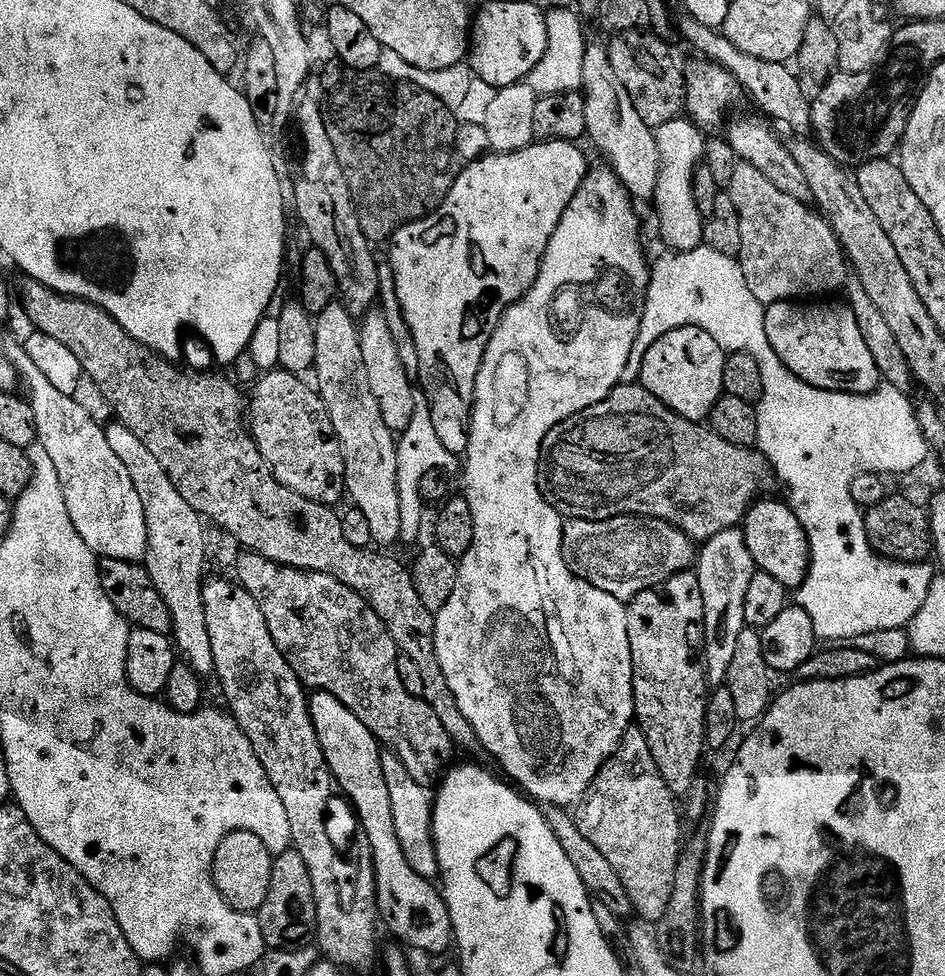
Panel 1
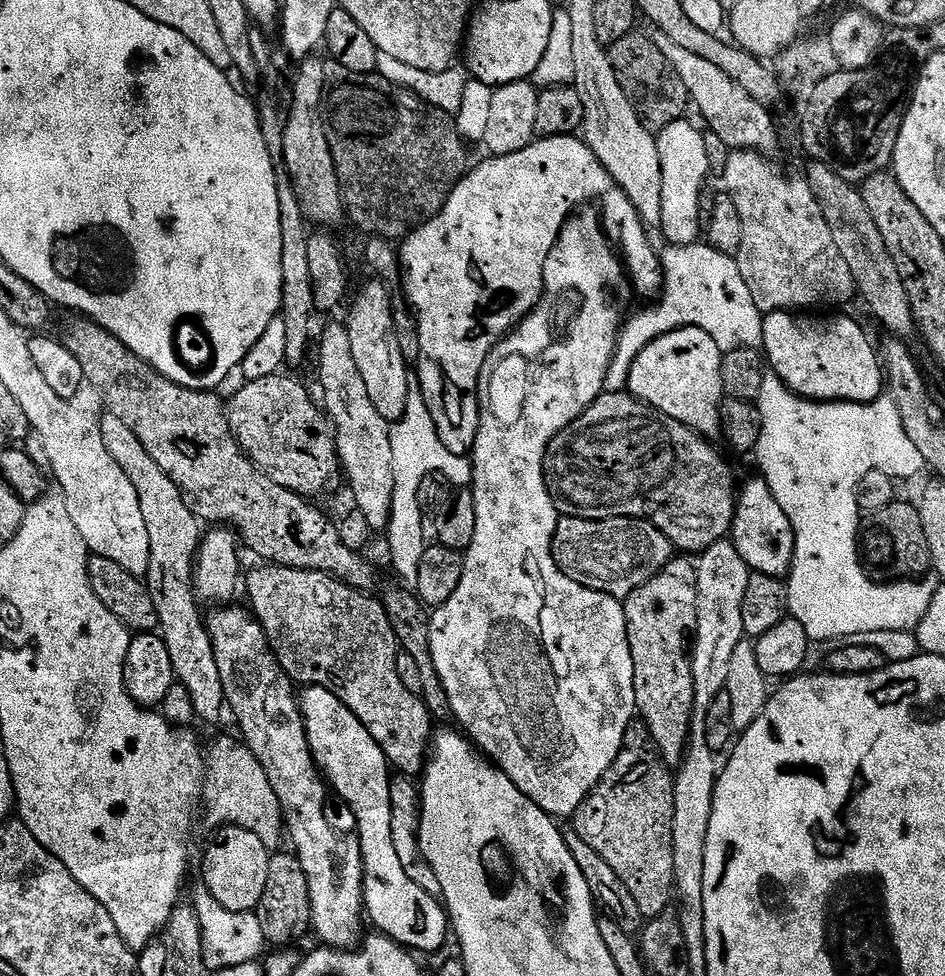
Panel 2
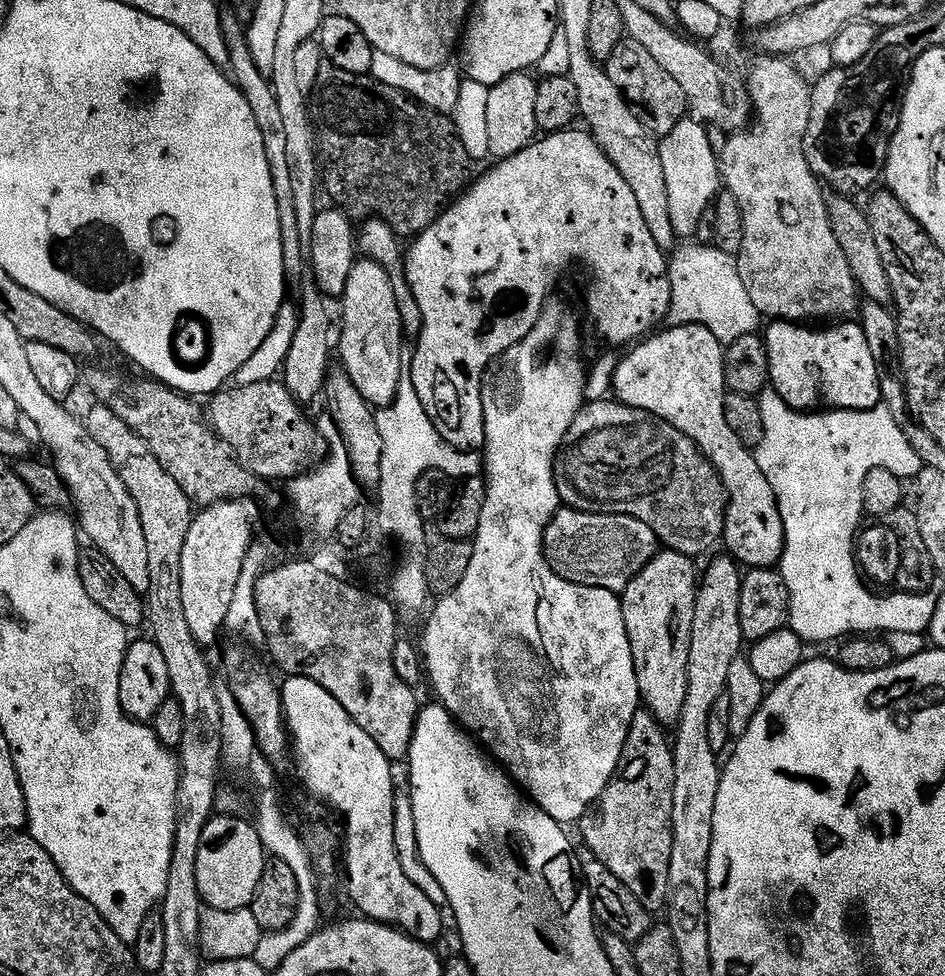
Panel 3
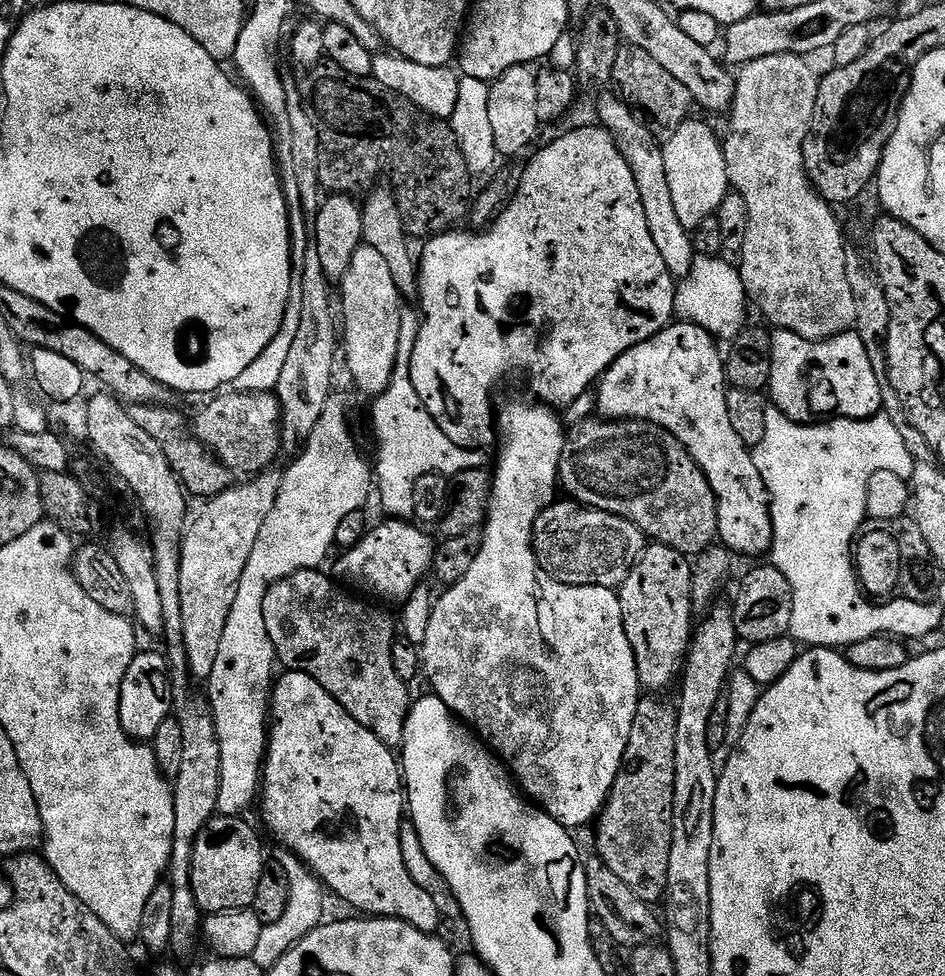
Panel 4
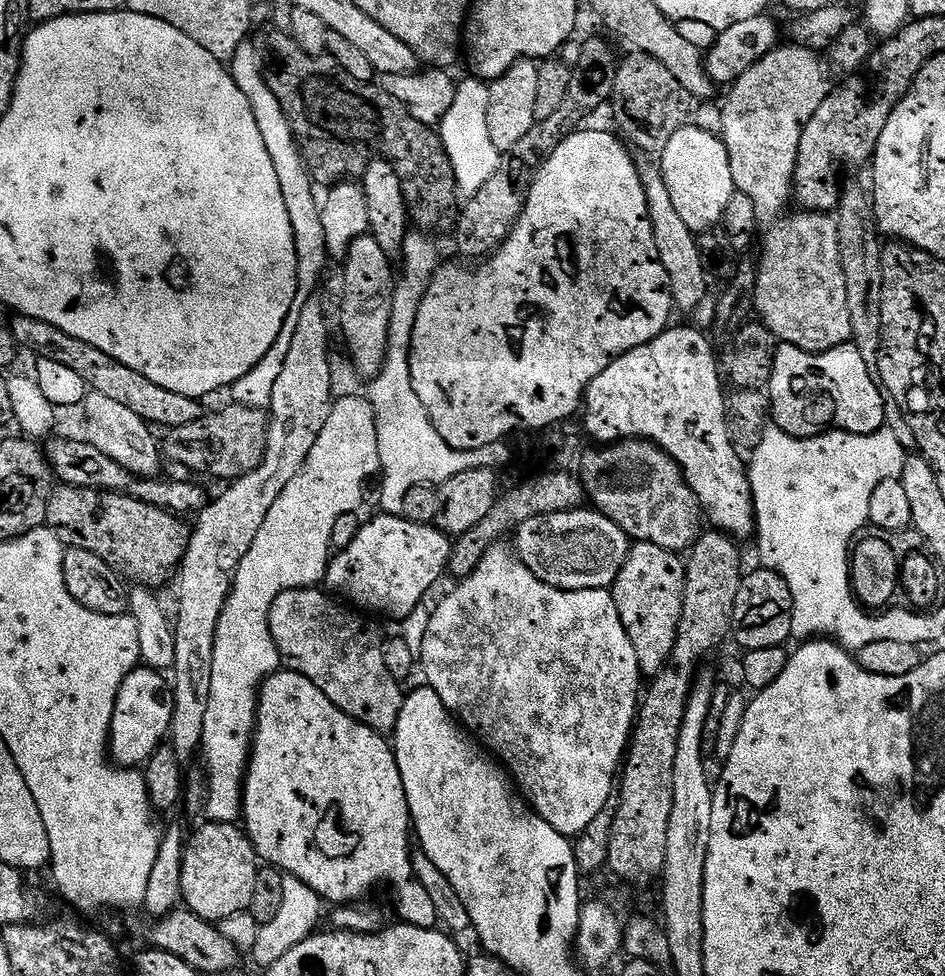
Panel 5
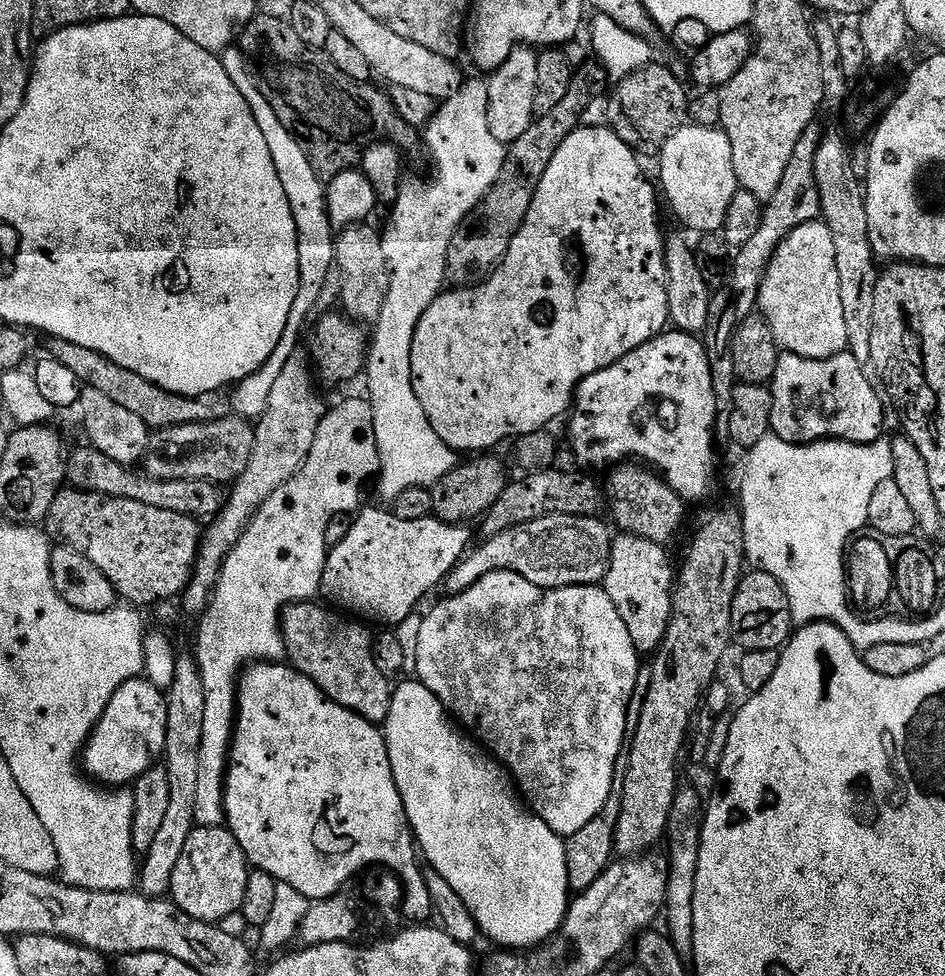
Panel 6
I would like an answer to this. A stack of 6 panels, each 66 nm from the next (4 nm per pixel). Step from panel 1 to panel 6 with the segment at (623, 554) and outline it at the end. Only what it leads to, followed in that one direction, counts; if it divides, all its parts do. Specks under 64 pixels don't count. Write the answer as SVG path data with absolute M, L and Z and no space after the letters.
M543 516L537 520L526 522L522 526L514 526L502 534L485 539L471 549L463 560L450 570L450 574L444 579L442 588L448 596L457 596L459 592L465 592L474 586L486 574L503 570L513 572L526 582L530 582L539 588L549 590L580 590L585 586L596 586L601 583L608 569L608 559L612 553L613 533L608 533L608 528L603 524L603 519L594 516Z

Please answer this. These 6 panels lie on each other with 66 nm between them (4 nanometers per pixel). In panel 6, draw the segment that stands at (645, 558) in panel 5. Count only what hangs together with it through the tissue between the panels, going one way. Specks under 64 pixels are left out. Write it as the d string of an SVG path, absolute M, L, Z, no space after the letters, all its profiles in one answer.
M631 534L617 535L612 541L612 553L602 587L610 602L614 602L618 618L626 622L626 630L630 630L630 638L640 654L652 654L659 649L672 617L674 564L672 568L668 550L663 544L655 544Z

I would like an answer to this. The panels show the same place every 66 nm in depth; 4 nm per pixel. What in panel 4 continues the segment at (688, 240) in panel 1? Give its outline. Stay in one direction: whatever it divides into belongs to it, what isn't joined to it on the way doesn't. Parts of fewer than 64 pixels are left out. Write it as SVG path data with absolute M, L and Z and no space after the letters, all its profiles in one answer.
M692 118L666 141L663 149L674 211L678 213L682 226L697 230L715 217L722 198L730 190L721 141L707 123L699 124L696 118Z

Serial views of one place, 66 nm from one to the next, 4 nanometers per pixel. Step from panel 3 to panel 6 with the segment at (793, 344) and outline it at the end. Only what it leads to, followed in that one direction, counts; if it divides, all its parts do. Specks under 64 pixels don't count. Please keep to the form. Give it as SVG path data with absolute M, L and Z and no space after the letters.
M851 351L825 360L781 355L770 381L771 435L791 444L814 444L829 438L851 444L876 443L882 436L880 428L885 427L886 404L881 393L872 389L869 373L864 373L860 364Z

